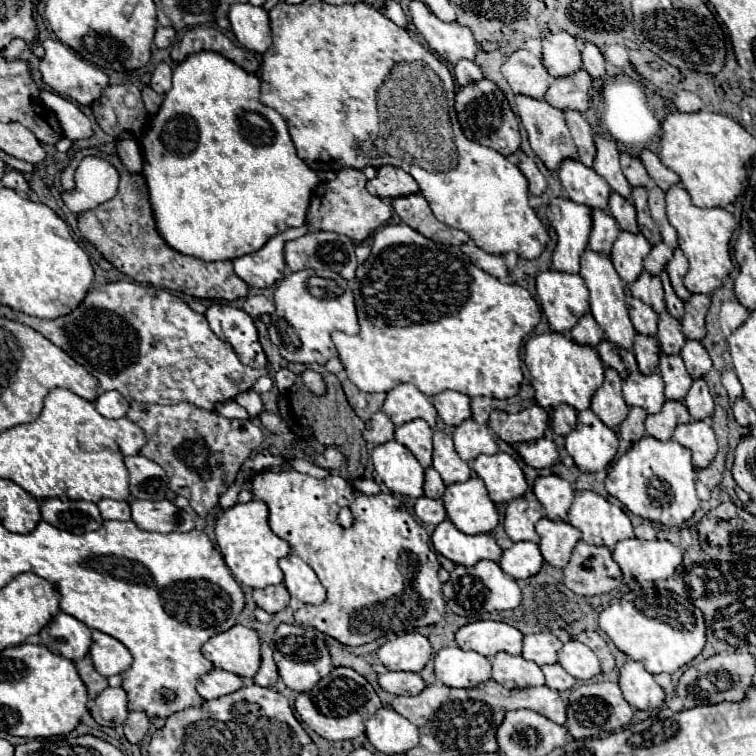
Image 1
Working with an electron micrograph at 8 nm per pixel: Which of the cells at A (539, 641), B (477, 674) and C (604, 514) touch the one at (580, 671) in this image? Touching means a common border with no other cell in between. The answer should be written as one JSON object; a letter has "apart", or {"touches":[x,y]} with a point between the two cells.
{"A":{"touches":[558,652]},"B":"apart","C":"apart"}

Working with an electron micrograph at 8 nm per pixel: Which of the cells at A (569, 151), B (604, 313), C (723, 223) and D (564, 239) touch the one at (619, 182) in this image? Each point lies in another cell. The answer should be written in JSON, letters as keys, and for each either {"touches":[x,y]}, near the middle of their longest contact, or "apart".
{"A":"apart","B":"apart","C":"apart","D":"apart"}

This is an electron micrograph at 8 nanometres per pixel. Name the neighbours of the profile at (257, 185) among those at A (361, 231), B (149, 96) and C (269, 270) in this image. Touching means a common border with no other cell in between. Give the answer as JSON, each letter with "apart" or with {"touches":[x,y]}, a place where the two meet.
{"A":{"touches":[309,201]},"B":{"touches":[159,107]},"C":{"touches":[268,239]}}

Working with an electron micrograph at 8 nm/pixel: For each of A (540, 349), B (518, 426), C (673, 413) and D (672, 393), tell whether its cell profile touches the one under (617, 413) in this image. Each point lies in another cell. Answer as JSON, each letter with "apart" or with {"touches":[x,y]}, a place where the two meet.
{"A":{"touches":[600,385]},"B":"apart","C":"apart","D":"apart"}

